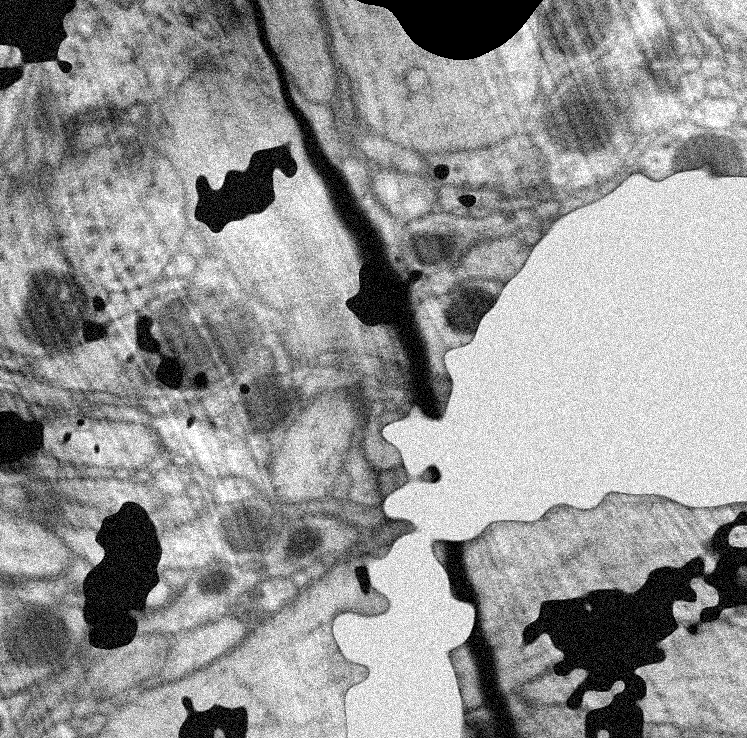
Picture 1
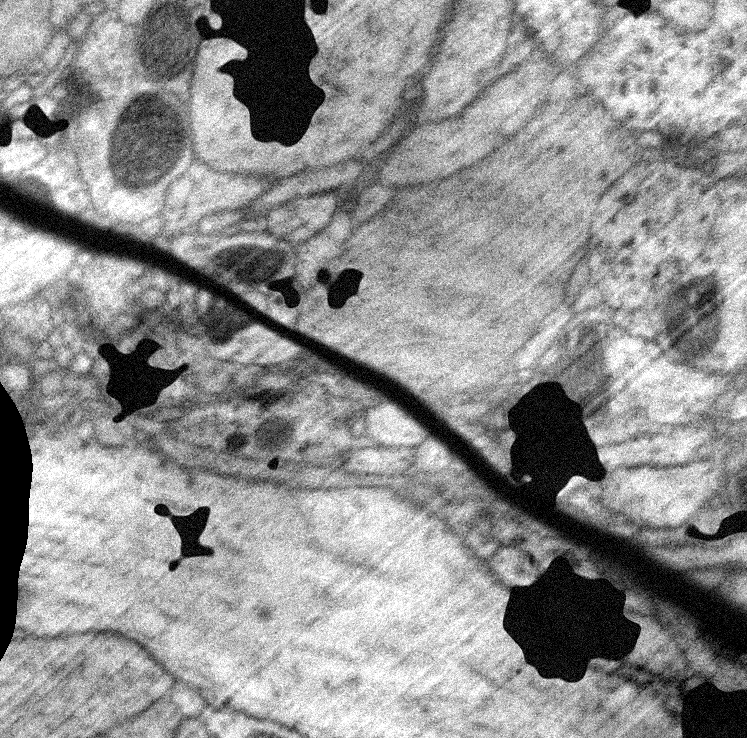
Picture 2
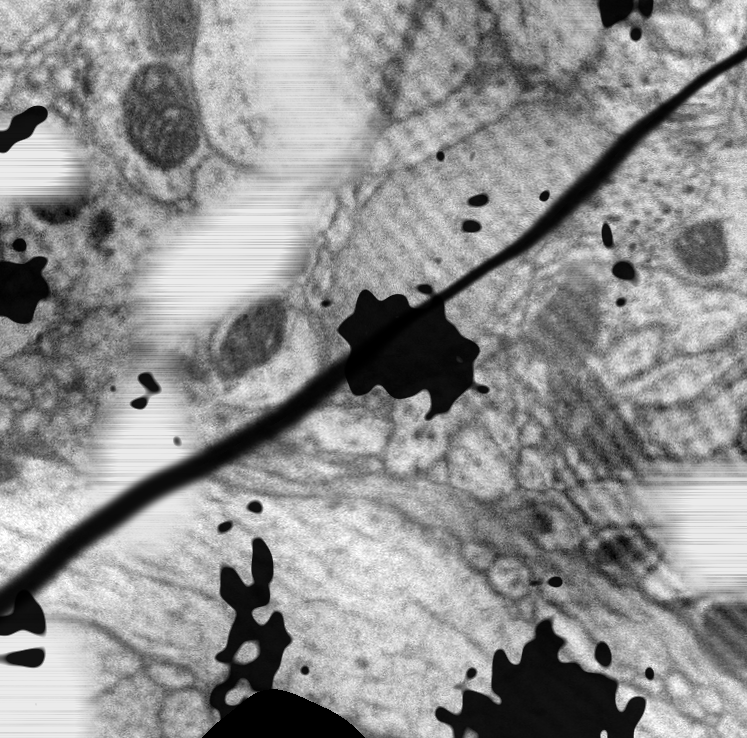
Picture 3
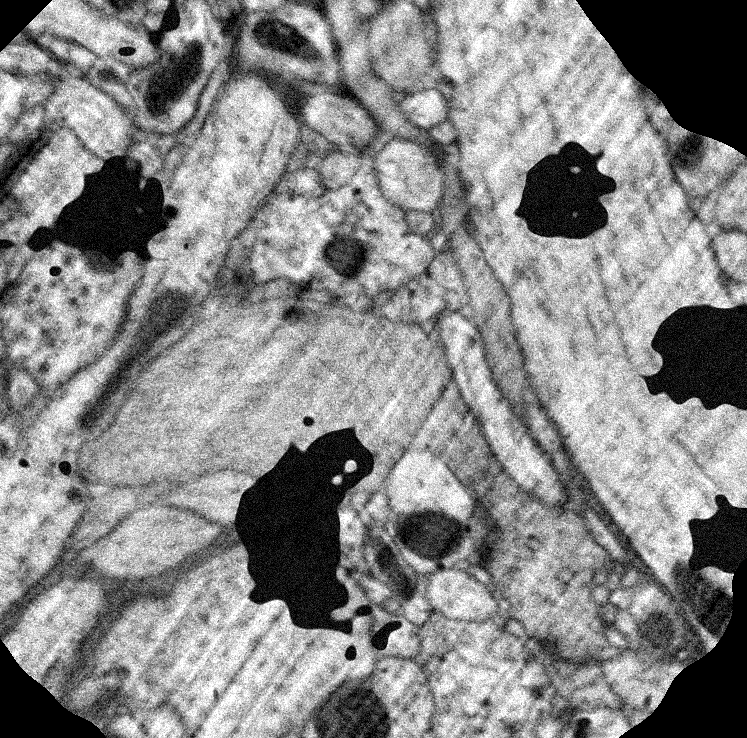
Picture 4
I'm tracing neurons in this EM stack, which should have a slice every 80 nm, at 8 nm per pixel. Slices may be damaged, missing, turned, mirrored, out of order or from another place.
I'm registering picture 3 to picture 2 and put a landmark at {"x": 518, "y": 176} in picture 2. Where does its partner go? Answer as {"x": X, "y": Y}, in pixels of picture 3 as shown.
{"x": 501, "y": 156}

